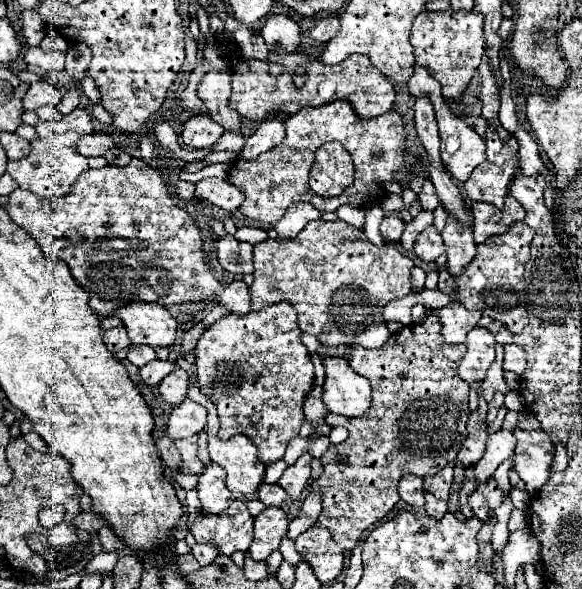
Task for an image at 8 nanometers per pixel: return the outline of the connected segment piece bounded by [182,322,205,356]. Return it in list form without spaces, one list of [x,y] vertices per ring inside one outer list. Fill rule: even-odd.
[[[202,322],[193,326],[183,337],[182,340],[182,355],[192,352],[196,346],[198,339],[202,336],[205,326]]]

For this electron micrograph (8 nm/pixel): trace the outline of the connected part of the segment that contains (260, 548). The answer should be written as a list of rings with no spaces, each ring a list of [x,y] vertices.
[[[266,507],[254,519],[254,541],[250,555],[254,561],[264,561],[272,551],[278,549],[280,539],[288,531],[288,517],[280,507]]]

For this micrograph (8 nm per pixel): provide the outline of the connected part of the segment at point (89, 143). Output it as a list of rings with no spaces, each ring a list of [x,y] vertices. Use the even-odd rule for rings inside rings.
[[[92,133],[84,139],[80,139],[80,143],[76,143],[76,151],[80,151],[80,155],[84,155],[84,157],[100,157],[112,147],[114,147],[114,143],[112,143],[110,135],[100,135],[100,133]]]

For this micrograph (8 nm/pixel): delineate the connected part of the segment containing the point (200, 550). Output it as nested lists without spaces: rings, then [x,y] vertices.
[[[194,545],[192,547],[192,555],[198,559],[200,565],[210,565],[218,553],[220,551],[216,551],[216,545]]]

